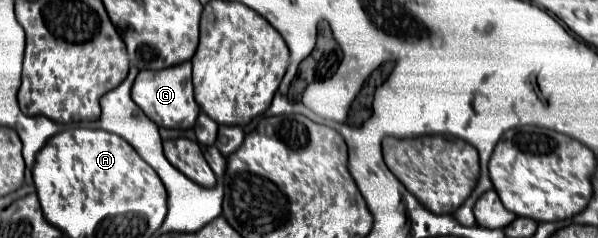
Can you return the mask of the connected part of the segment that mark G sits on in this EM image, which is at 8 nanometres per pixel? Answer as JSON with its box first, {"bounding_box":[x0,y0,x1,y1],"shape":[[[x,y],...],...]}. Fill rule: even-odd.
{"bounding_box":[133,62,199,128],"shape":[[[191,62],[169,66],[163,70],[141,70],[133,84],[133,102],[159,126],[165,128],[191,128],[199,116],[199,106],[193,98]]]}

